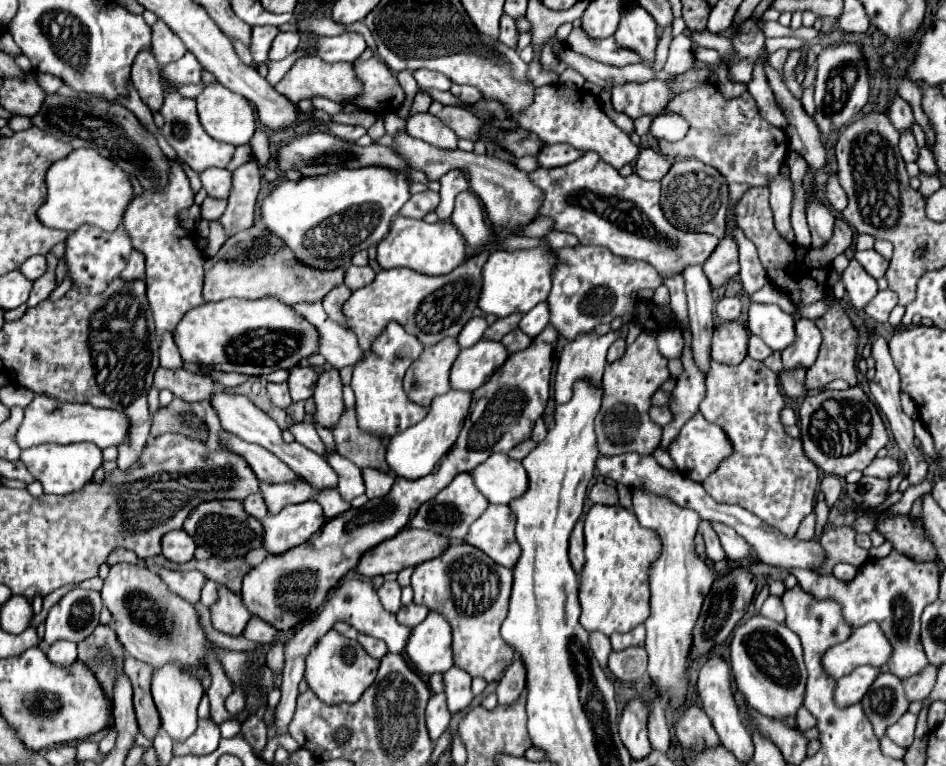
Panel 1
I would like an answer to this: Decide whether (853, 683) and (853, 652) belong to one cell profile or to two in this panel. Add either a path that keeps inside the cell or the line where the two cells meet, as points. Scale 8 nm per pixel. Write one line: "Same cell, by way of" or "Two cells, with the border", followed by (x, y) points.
Two cells, with the border (837, 681), (840, 678), (843, 678), (844, 676), (850, 674), (852, 670), (855, 670), (856, 668), (859, 668), (863, 665), (870, 665), (882, 669)

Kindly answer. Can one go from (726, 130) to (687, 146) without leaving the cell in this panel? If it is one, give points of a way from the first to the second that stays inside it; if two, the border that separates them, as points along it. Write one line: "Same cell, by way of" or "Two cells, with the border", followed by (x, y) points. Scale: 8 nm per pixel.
Same cell, by way of (706, 142)

